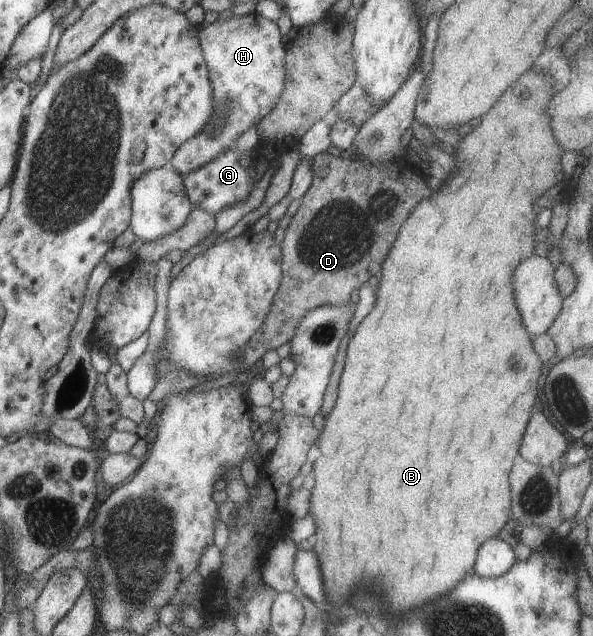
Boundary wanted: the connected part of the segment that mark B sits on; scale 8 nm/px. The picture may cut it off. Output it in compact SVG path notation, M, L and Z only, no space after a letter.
M531 68L529 72L525 72L519 80L515 81L515 86L508 88L499 98L498 101L491 107L491 110L483 116L481 124L477 128L473 128L468 134L462 135L462 139L456 144L455 148L449 150L455 150L455 164L457 164L457 170L449 176L449 180L441 186L441 190L433 192L429 198L425 196L425 200L421 200L417 206L414 206L411 209L411 214L408 214L408 217L403 221L401 228L399 229L398 235L396 236L395 242L389 250L386 259L383 261L381 270L379 272L380 282L379 282L379 292L377 292L375 306L373 310L367 314L367 318L361 320L355 332L355 338L351 338L349 344L347 345L345 360L345 370L341 373L340 381L338 384L338 395L335 406L330 412L329 416L326 418L324 429L320 434L317 444L319 444L319 450L323 456L317 458L317 462L313 463L315 466L315 486L313 486L313 496L311 496L311 514L317 518L317 542L315 542L315 552L319 556L319 562L321 562L321 568L323 568L323 584L325 584L325 590L327 590L327 596L331 600L331 604L335 608L343 606L347 602L347 598L357 590L357 586L363 586L363 584L373 584L379 592L381 592L381 600L385 602L387 610L391 614L403 614L427 600L433 600L441 594L445 594L447 590L451 590L457 582L462 581L468 573L474 572L474 564L476 561L476 552L479 550L479 547L490 538L497 536L499 531L503 527L507 527L507 523L510 521L512 516L512 506L511 506L511 491L509 483L507 482L507 474L509 470L513 468L513 465L519 459L520 446L524 437L524 432L526 431L527 423L532 417L532 414L535 412L535 404L539 404L537 398L537 390L539 390L539 376L541 376L541 368L543 366L543 361L539 358L539 355L535 352L532 336L528 333L528 330L523 326L522 316L520 310L517 310L517 304L515 304L515 296L513 296L513 286L511 286L511 276L515 272L515 266L533 256L535 248L535 218L537 218L537 198L549 190L551 186L558 187L559 182L566 180L563 176L563 172L557 172L553 168L561 168L562 164L560 162L561 155L565 152L562 149L562 146L557 142L557 139L554 137L554 132L552 129L552 122L550 121L550 114L548 113L548 104L549 101L553 98L555 92L552 87L552 82L550 81L550 76L542 73L541 71L536 71Z

